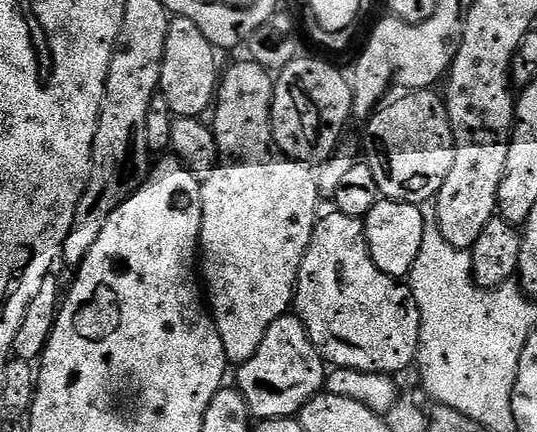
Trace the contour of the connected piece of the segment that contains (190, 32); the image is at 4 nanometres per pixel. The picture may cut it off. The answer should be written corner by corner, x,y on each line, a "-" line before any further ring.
173,17
168,24
164,59
160,73
159,93
170,104
177,118
200,118
213,109
218,83
222,77
222,66
216,63
217,47
202,36
202,28
194,20

